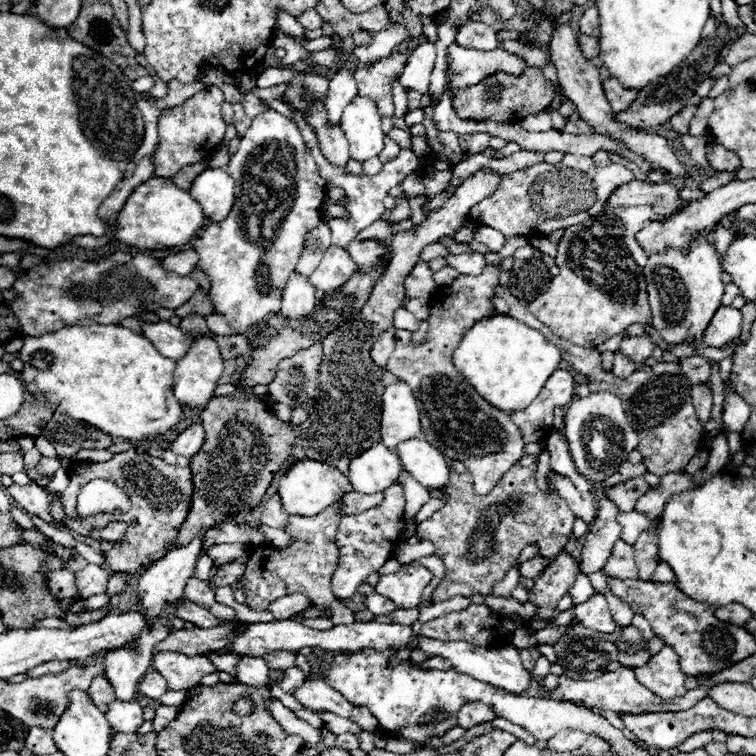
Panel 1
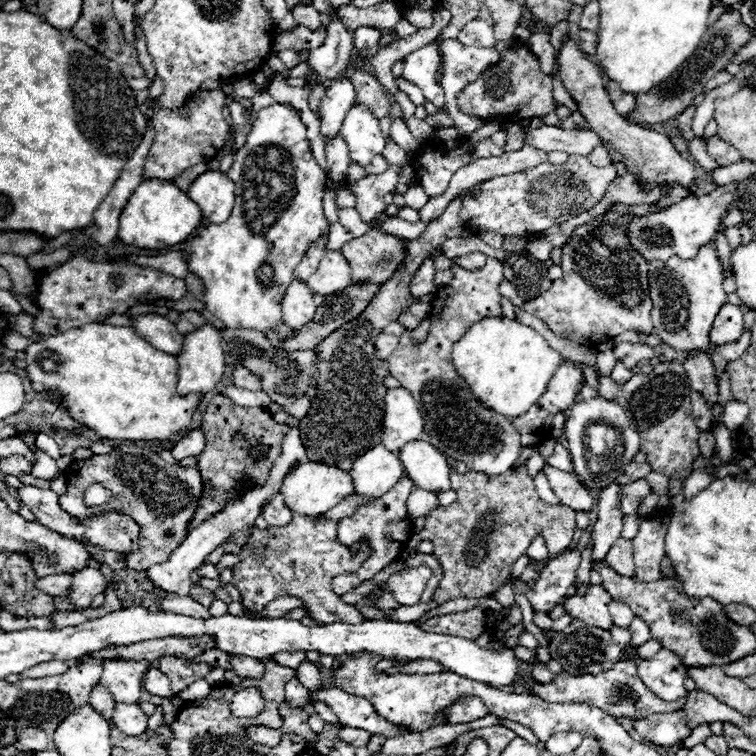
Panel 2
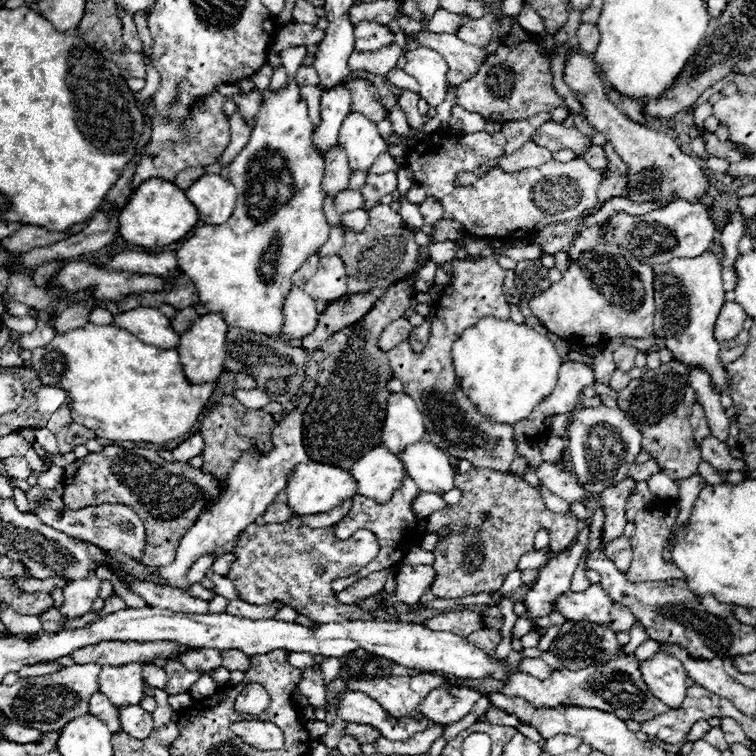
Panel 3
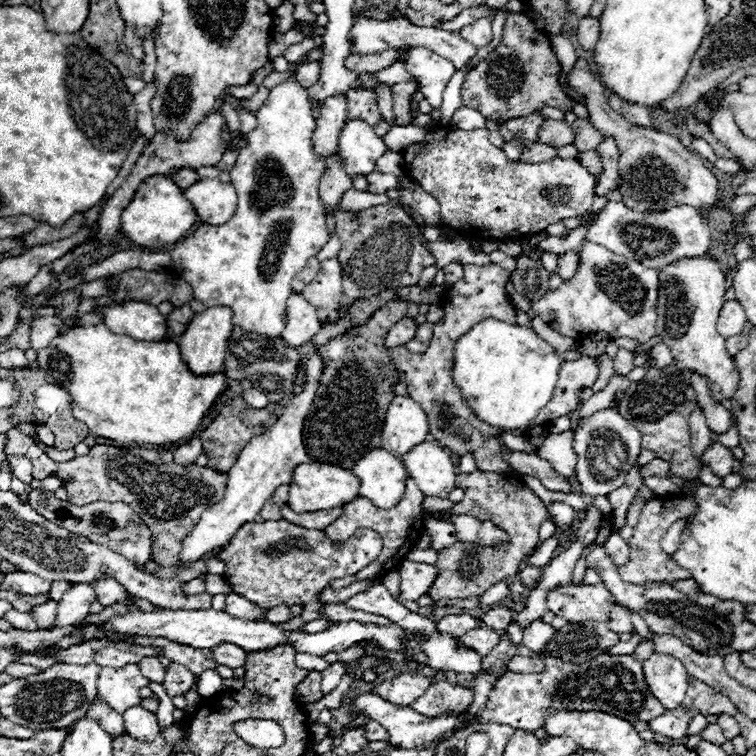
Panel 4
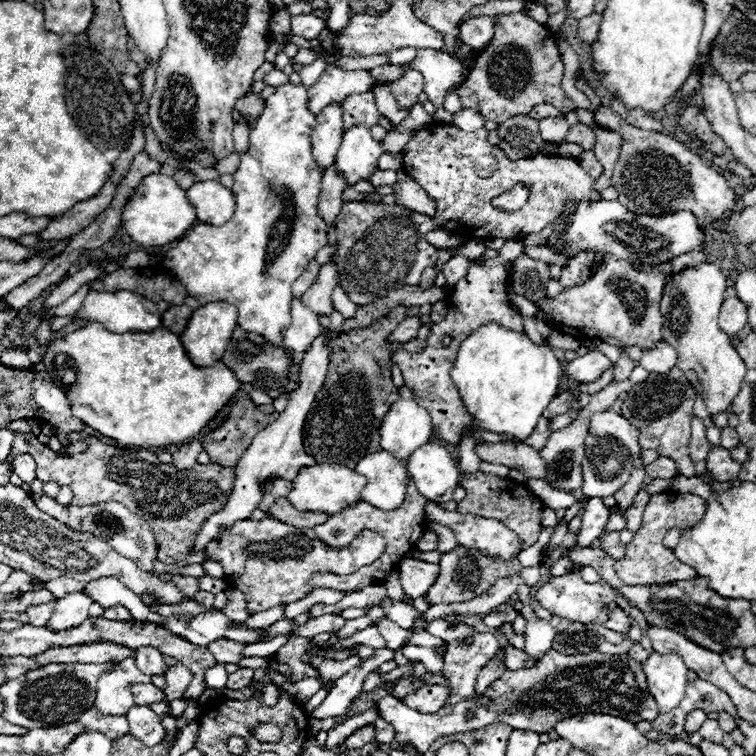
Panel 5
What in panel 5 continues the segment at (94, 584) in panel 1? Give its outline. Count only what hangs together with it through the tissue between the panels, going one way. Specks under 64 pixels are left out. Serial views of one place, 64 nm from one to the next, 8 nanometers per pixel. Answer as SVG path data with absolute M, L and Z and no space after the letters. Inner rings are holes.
M74 592L60 598L54 606L52 618L48 620L46 628L60 632L68 628L80 626L88 618L88 608L92 604L92 598L86 592Z

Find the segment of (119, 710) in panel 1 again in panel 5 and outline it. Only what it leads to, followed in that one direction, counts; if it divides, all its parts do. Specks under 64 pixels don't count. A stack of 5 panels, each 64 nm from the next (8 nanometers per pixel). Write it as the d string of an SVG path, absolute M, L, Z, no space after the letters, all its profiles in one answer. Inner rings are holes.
M132 706L126 714L130 724L130 734L138 738L144 746L156 746L164 740L166 730L160 722L160 716L148 706Z

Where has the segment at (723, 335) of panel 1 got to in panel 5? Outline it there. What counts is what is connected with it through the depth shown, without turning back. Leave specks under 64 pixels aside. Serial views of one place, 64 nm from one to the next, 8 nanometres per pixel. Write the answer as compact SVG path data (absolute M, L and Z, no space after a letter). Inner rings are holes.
M728 296L722 302L722 310L720 310L718 322L720 322L722 330L726 330L730 336L734 336L746 326L746 316L748 316L746 304L738 296Z

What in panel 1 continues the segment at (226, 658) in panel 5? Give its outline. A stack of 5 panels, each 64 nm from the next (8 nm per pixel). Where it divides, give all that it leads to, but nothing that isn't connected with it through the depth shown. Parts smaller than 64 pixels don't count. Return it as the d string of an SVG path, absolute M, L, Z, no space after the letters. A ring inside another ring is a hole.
M240 658L236 676L242 684L264 686L268 682L268 666L262 658Z

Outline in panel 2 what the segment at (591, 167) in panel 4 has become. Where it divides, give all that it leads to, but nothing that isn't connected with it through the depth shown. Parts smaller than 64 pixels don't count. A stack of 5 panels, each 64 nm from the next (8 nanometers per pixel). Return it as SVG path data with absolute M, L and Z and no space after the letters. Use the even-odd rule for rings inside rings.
M596 146L596 148L590 152L588 160L590 160L594 166L608 166L608 164L610 164L610 158L608 158L606 146Z

